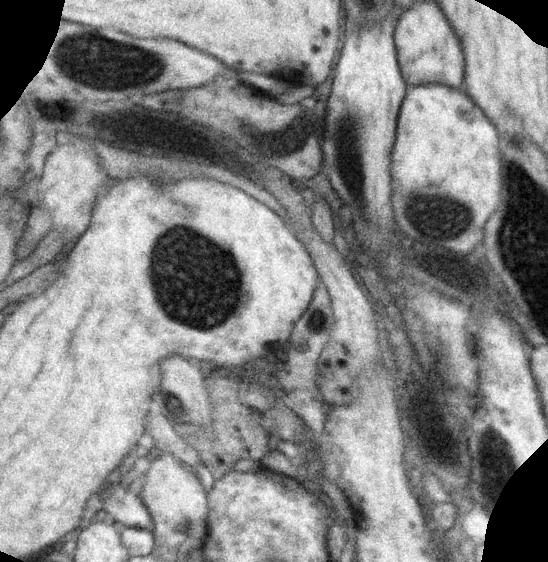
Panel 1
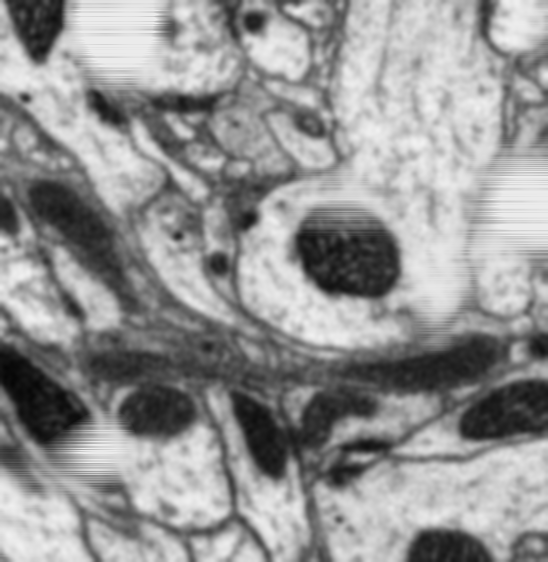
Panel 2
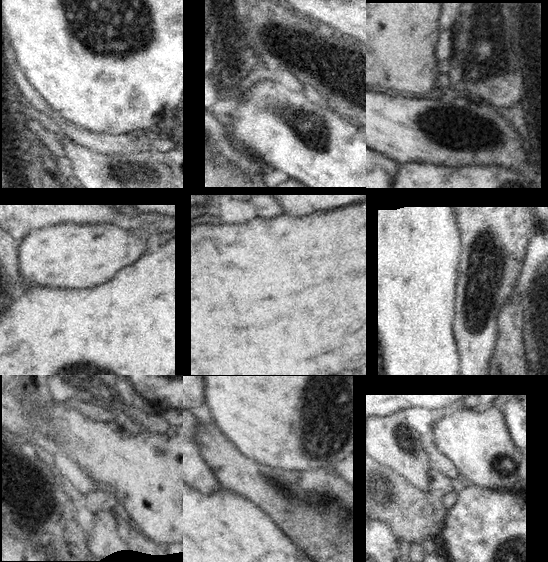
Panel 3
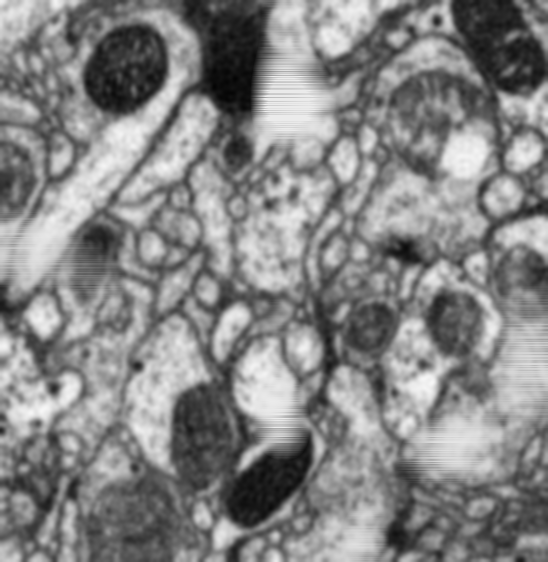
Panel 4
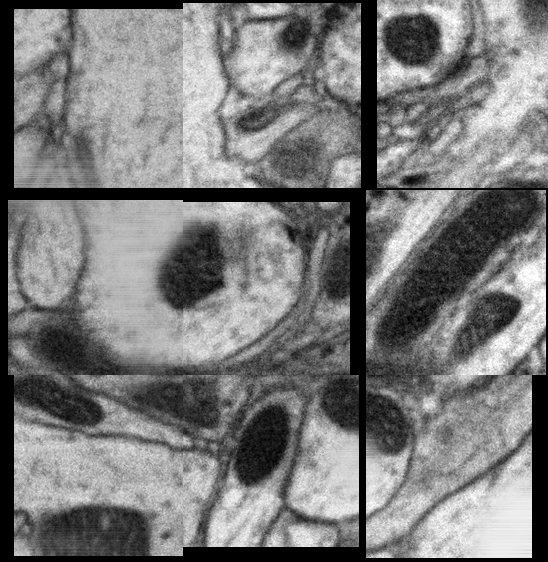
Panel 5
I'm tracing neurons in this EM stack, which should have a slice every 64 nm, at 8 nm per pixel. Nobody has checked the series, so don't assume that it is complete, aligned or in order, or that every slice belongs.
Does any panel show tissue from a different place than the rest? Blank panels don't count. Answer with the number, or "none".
4

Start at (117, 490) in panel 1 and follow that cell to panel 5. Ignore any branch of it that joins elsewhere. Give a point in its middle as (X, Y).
(273, 7)

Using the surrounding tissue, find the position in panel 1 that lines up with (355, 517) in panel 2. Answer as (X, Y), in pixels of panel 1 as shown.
(299, 33)

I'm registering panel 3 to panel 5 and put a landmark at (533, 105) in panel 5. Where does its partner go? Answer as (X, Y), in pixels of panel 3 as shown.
(132, 487)

